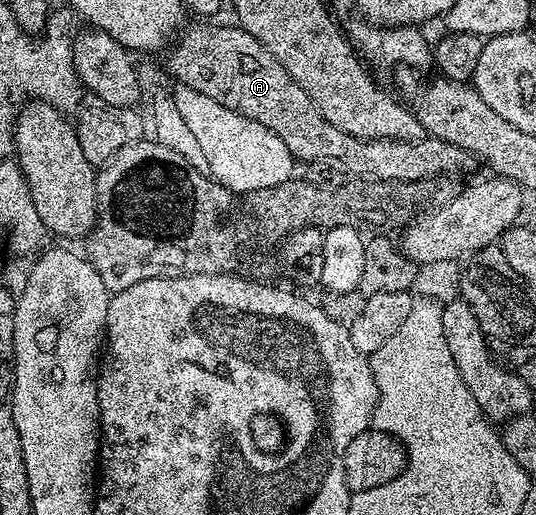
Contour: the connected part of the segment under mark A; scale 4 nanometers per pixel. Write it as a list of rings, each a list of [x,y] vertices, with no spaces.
[[[237,25],[231,26],[194,26],[186,35],[183,33],[177,39],[176,45],[169,51],[166,58],[166,70],[175,78],[178,86],[187,86],[200,96],[212,96],[216,104],[224,104],[232,112],[240,116],[248,116],[248,120],[256,120],[256,124],[264,124],[284,142],[288,152],[299,163],[315,162],[316,160],[332,160],[344,164],[344,168],[351,175],[358,178],[375,178],[385,182],[411,182],[412,180],[424,180],[425,178],[440,178],[443,176],[459,176],[472,163],[472,155],[456,148],[456,144],[448,144],[439,138],[425,137],[420,142],[392,142],[386,138],[367,140],[365,137],[348,132],[340,132],[328,120],[324,120],[322,113],[312,104],[308,92],[288,76],[288,72],[246,30]]]

